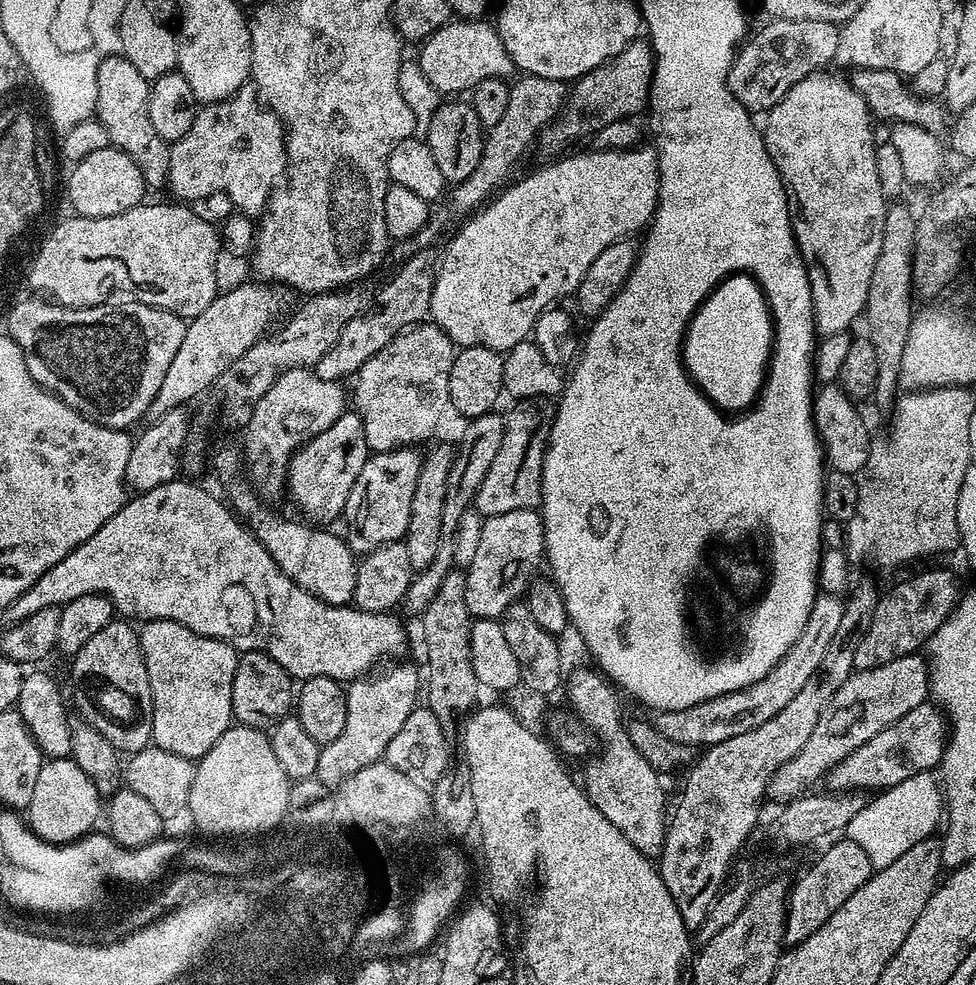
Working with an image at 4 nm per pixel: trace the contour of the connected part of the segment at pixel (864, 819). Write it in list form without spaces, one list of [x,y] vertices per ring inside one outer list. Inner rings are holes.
[[[932,772],[914,774],[910,778],[906,778],[906,782],[898,782],[898,786],[890,786],[877,791],[873,796],[876,797],[869,804],[868,801],[861,803],[858,814],[854,814],[854,818],[850,818],[846,829],[847,839],[853,840],[858,846],[862,846],[862,850],[866,850],[866,856],[870,858],[873,869],[890,866],[890,862],[902,858],[902,854],[906,854],[906,850],[910,850],[910,846],[929,839],[935,833],[932,831],[935,830],[936,823],[939,820],[941,823],[942,813],[946,808],[941,781]]]

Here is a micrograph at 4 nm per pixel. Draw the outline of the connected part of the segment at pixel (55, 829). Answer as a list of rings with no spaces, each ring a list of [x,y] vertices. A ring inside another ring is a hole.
[[[71,758],[63,760],[45,759],[42,770],[38,770],[38,782],[34,782],[34,794],[30,798],[30,806],[26,809],[26,824],[31,831],[49,844],[65,845],[87,836],[97,826],[96,819],[102,816],[102,793],[94,786],[88,773],[82,771],[76,761]]]

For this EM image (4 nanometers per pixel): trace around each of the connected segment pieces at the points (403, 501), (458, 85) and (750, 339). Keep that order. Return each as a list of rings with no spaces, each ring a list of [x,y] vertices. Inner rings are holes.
[[[404,446],[399,450],[369,455],[366,466],[362,466],[362,474],[358,474],[358,482],[354,482],[350,490],[346,505],[347,511],[352,511],[352,520],[356,523],[356,528],[360,531],[362,539],[369,540],[369,545],[394,544],[403,541],[404,535],[408,532],[410,510],[414,502],[414,488],[422,465],[421,454],[419,456],[410,449],[411,447]]]
[[[452,18],[419,45],[420,69],[437,92],[471,93],[487,80],[504,80],[517,71],[512,55],[506,50],[500,33],[484,18]]]
[[[750,276],[726,279],[697,310],[686,336],[686,366],[703,392],[726,410],[746,407],[764,380],[772,346],[772,320],[757,282]]]

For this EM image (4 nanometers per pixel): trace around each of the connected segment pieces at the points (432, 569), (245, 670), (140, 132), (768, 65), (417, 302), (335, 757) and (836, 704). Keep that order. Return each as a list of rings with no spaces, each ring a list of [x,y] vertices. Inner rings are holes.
[[[497,411],[488,412],[486,415],[480,415],[478,418],[469,421],[464,427],[464,440],[468,448],[466,452],[466,462],[462,472],[458,474],[456,483],[458,488],[449,491],[446,502],[443,503],[442,510],[442,534],[438,554],[435,555],[434,562],[430,564],[425,572],[421,572],[413,577],[412,584],[408,590],[408,600],[418,608],[424,608],[436,596],[440,584],[442,584],[446,575],[453,569],[454,544],[453,535],[458,526],[458,521],[462,514],[469,511],[475,501],[477,490],[482,484],[482,479],[486,476],[486,471],[490,470],[490,465],[494,462],[494,457],[498,454],[498,449],[502,446],[502,439],[505,437],[505,426],[507,419],[503,413]]]
[[[246,652],[237,659],[232,687],[232,715],[237,725],[271,730],[289,719],[293,708],[294,678],[273,656],[266,652]]]
[[[123,54],[115,55],[105,55],[96,65],[95,115],[106,126],[109,141],[134,158],[144,174],[145,185],[149,189],[163,189],[168,179],[170,144],[154,130],[154,122],[150,122],[150,81],[142,78]]]
[[[772,18],[761,32],[753,31],[744,41],[732,62],[732,69],[728,71],[728,89],[734,98],[749,112],[753,114],[767,114],[780,99],[802,78],[806,78],[811,72],[823,69],[830,60],[837,59],[841,29],[830,20],[785,20]]]
[[[427,248],[399,265],[396,277],[376,296],[377,302],[380,303],[380,312],[365,311],[346,325],[340,335],[340,341],[328,351],[327,356],[321,358],[318,365],[319,379],[336,382],[341,379],[339,376],[351,377],[359,372],[370,357],[378,354],[378,350],[385,348],[399,332],[421,323],[429,315],[438,271],[438,256],[434,253],[432,248]]]
[[[396,668],[389,676],[380,676],[377,680],[368,679],[372,678],[357,678],[351,681],[350,687],[347,689],[348,709],[346,710],[346,726],[342,726],[342,734],[338,734],[338,738],[334,742],[325,744],[320,749],[318,780],[321,780],[324,784],[340,786],[349,776],[365,768],[370,763],[368,748],[372,752],[377,751],[376,753],[379,753],[382,745],[387,746],[390,738],[394,738],[394,734],[398,734],[398,730],[402,730],[402,722],[406,722],[406,718],[410,718],[412,709],[417,707],[416,674],[412,669]]]
[[[920,654],[894,658],[894,662],[886,662],[877,668],[861,668],[853,671],[852,677],[846,682],[842,682],[842,690],[838,690],[838,694],[834,694],[832,705],[824,711],[822,718],[818,718],[818,726],[814,726],[814,734],[810,734],[806,746],[802,746],[802,750],[798,750],[798,754],[794,754],[794,758],[790,758],[790,762],[783,764],[768,779],[767,799],[772,799],[776,806],[783,806],[789,804],[791,800],[797,800],[800,796],[805,795],[811,789],[808,787],[815,780],[823,781],[831,768],[838,762],[842,762],[842,758],[846,758],[854,750],[858,750],[858,746],[870,742],[870,738],[874,738],[874,734],[882,734],[882,730],[886,730],[886,726],[898,722],[898,718],[910,714],[910,710],[914,710],[914,706],[925,703],[929,696],[930,669],[925,657]]]

